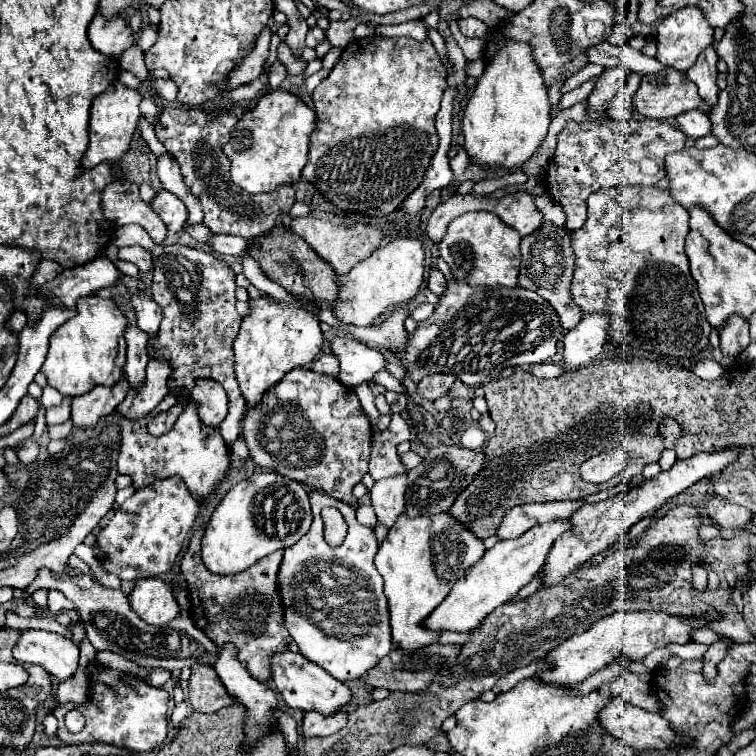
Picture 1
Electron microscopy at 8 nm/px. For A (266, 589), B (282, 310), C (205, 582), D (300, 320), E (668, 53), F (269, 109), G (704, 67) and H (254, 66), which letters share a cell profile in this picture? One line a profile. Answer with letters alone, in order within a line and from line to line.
A C
B D
E
F
G
H

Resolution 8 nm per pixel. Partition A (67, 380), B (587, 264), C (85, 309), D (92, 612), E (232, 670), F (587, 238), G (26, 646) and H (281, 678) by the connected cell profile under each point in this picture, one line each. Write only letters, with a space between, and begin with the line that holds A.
A C
B F
D
E
G
H

